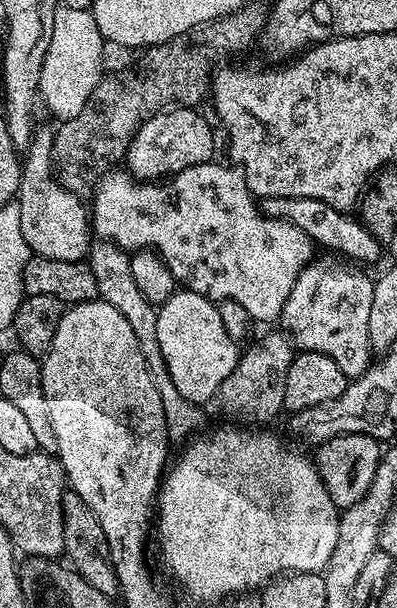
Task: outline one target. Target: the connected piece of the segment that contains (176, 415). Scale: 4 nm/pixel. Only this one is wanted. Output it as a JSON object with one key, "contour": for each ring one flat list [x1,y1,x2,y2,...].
{"contour":[[96,242,91,245,86,262,92,267,94,282,98,282,99,299,110,302,110,306,114,306,114,310,118,310,118,314,122,314,122,318,130,322,130,330,134,330,134,338,138,338,140,349,146,358,146,366,154,378,158,398,162,398,169,441,184,442,195,437,205,427,203,426,205,409,184,398,174,386,174,382,170,382,170,374,158,350,158,318,156,317,158,308,144,297,142,290,138,290,138,282,134,282,132,273,131,255,125,249,119,248,115,242]]}

